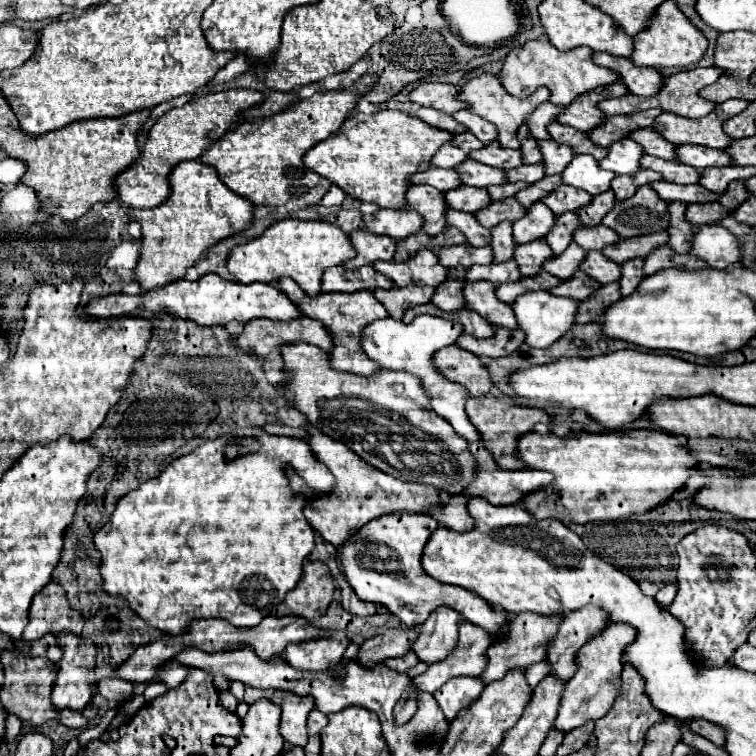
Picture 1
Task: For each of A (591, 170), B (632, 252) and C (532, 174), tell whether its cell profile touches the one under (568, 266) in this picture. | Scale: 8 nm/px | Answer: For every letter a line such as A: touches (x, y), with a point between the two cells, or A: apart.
A: apart
B: apart
C: apart

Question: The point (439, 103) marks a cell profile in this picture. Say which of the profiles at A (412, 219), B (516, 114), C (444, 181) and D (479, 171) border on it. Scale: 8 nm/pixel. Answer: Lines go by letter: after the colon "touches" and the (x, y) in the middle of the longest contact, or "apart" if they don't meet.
A: apart
B: touches (463, 100)
C: apart
D: apart

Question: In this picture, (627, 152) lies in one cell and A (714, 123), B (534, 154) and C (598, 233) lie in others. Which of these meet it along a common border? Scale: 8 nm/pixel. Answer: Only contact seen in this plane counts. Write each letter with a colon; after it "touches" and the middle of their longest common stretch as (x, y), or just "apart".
A: apart
B: apart
C: apart

